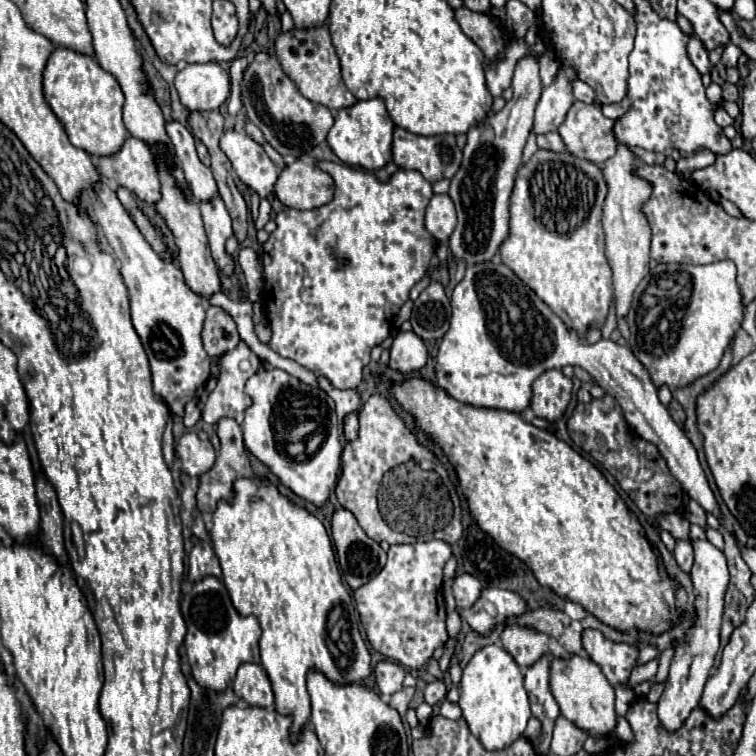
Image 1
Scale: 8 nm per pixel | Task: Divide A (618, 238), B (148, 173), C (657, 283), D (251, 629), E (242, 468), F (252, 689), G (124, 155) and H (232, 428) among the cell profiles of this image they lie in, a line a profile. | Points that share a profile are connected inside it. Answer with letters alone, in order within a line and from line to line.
A
B G
C
D
E H
F

